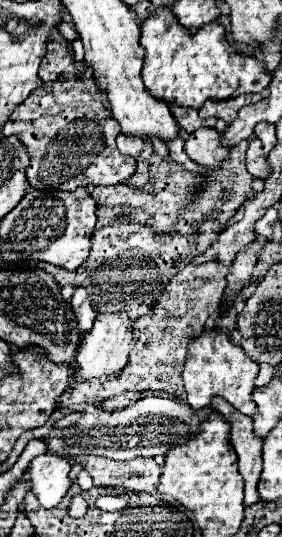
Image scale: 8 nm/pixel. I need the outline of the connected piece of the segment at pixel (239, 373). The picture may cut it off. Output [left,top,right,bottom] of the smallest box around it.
[183,332,259,416]

